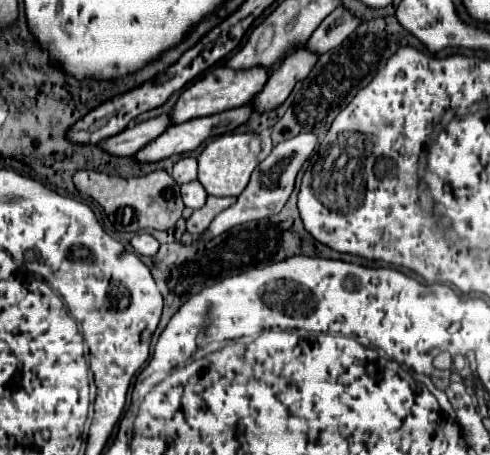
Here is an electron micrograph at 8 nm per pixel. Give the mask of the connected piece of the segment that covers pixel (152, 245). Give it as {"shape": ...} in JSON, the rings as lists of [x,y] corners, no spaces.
{"shape":[[[145,232],[133,236],[131,246],[133,246],[139,254],[143,254],[143,256],[153,256],[153,254],[159,250],[159,242],[157,242],[151,234],[145,234]]]}

